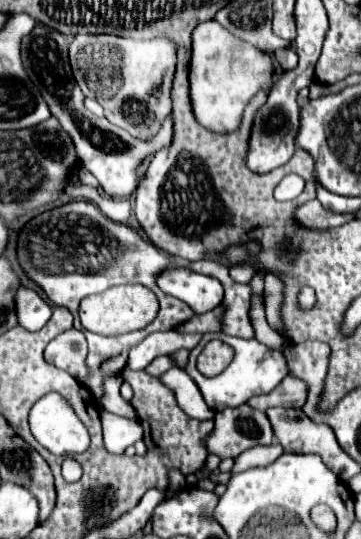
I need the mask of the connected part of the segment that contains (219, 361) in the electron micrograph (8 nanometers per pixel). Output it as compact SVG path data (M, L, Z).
M218 339L210 341L210 343L204 347L204 351L206 351L206 355L214 355L214 375L222 373L222 371L230 365L230 361L232 361L232 357L234 357L234 349L232 349L230 345L218 341Z

